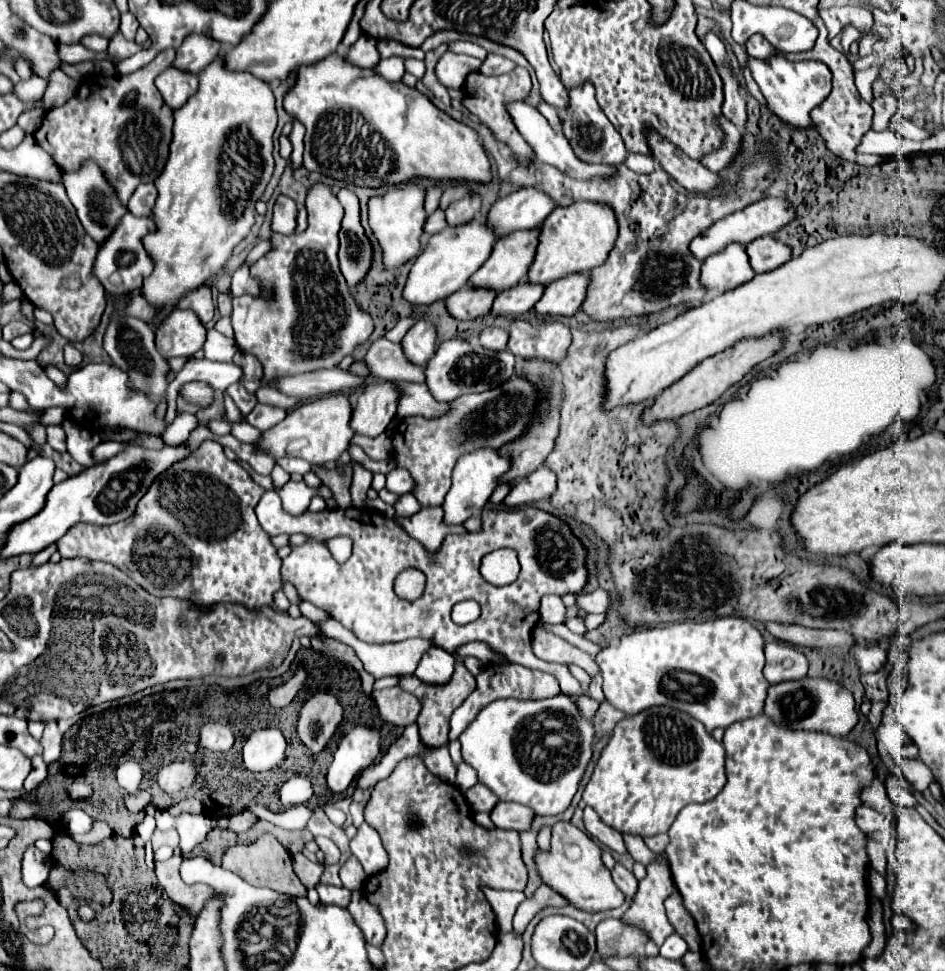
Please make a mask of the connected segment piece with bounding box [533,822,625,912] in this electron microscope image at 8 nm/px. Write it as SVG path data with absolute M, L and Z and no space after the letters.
M557 822L553 826L551 848L547 852L537 848L533 860L543 884L559 892L571 906L583 912L613 910L625 902L623 892L619 892L619 888L613 884L611 872L601 862L601 848L571 822Z

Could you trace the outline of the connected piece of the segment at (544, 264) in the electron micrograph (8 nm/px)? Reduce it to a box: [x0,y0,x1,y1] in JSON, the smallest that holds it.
[527,202,617,286]

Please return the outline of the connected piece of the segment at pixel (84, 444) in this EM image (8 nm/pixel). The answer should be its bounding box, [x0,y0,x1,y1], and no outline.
[61,418,101,468]

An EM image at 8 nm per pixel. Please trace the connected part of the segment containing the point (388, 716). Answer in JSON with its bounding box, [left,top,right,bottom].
[371,686,421,726]

